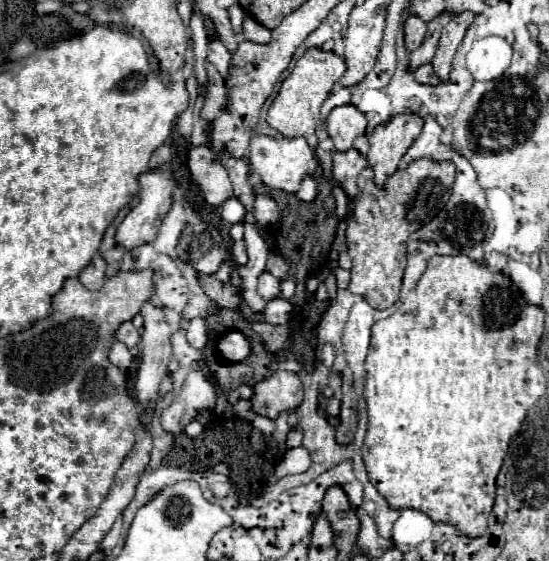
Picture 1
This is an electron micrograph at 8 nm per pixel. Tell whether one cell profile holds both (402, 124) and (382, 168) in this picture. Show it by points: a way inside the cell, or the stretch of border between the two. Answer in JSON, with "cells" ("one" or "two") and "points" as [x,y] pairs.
{"cells":"one","points":[[384,143]]}

